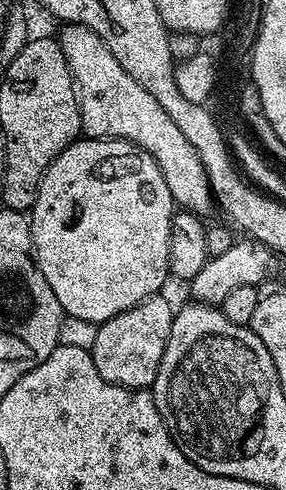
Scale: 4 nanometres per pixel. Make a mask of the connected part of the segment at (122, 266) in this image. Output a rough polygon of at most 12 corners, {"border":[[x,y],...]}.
{"border":[[124,139],[70,143],[29,212],[64,316],[164,290],[177,204]]}

